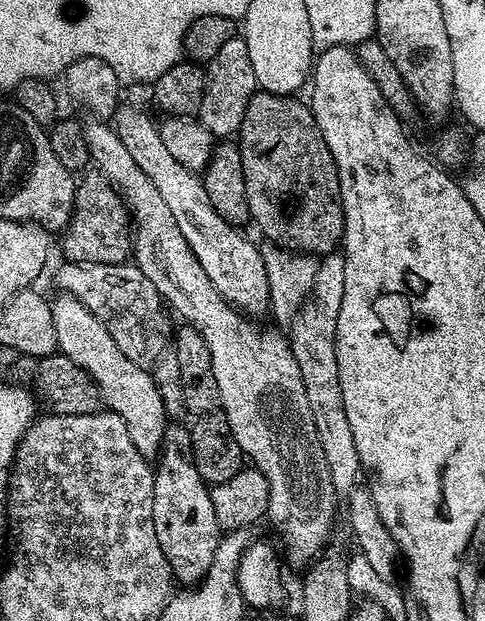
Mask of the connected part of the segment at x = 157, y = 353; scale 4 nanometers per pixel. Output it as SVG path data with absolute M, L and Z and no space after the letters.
M62 263L57 272L57 284L66 296L74 296L103 322L107 334L115 338L115 346L135 362L135 366L152 369L153 363L171 348L171 328L167 305L159 290L137 269L136 263L123 264L71 264Z

